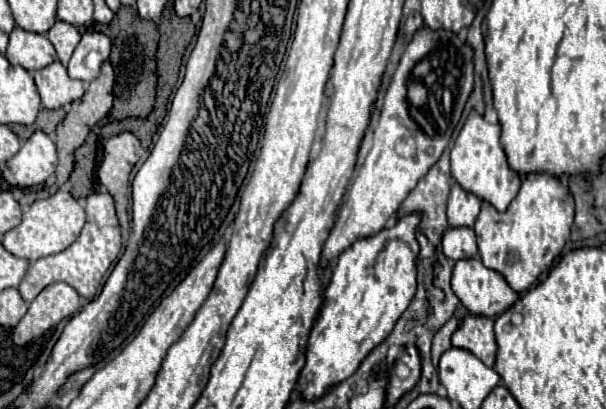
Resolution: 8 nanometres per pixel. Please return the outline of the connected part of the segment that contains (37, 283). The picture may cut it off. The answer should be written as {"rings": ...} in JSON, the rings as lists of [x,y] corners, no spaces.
{"rings":[[[107,191],[91,193],[85,199],[85,211],[87,211],[87,223],[73,245],[69,245],[65,251],[57,255],[49,255],[29,263],[29,269],[19,285],[19,293],[25,299],[25,303],[31,303],[47,285],[57,281],[69,283],[85,299],[93,299],[97,295],[97,287],[101,285],[103,275],[107,273],[107,269],[111,267],[111,263],[117,259],[121,251],[121,231],[115,215],[113,197]]]}

